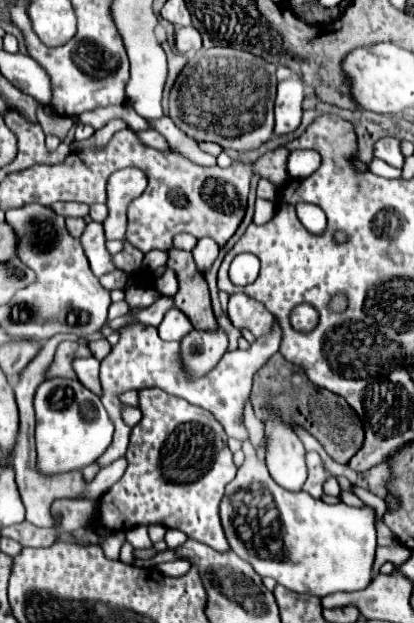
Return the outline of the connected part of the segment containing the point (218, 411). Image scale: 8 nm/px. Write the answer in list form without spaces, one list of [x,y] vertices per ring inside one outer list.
[[[132,323],[124,329],[120,329],[120,341],[116,343],[116,347],[112,347],[110,355],[100,365],[100,383],[102,383],[102,397],[100,399],[106,405],[106,411],[108,411],[110,419],[114,421],[114,427],[116,427],[110,449],[106,449],[106,453],[102,453],[102,457],[98,457],[100,467],[106,467],[108,463],[120,459],[128,449],[132,429],[122,419],[122,407],[124,405],[118,399],[118,395],[132,391],[132,389],[140,391],[146,387],[158,387],[162,391],[168,391],[170,395],[182,397],[188,403],[210,411],[220,421],[220,425],[224,427],[224,431],[230,437],[244,441],[248,437],[248,433],[246,433],[246,427],[242,423],[242,409],[244,409],[244,403],[250,395],[252,377],[278,351],[280,339],[282,339],[280,329],[274,327],[272,333],[256,337],[256,341],[250,345],[250,349],[246,349],[246,351],[236,349],[232,353],[226,353],[218,361],[218,365],[212,369],[212,373],[206,373],[204,377],[192,379],[192,377],[188,377],[186,367],[180,359],[180,343],[162,341],[158,337],[156,327],[148,327],[148,325],[140,325],[140,323]]]

